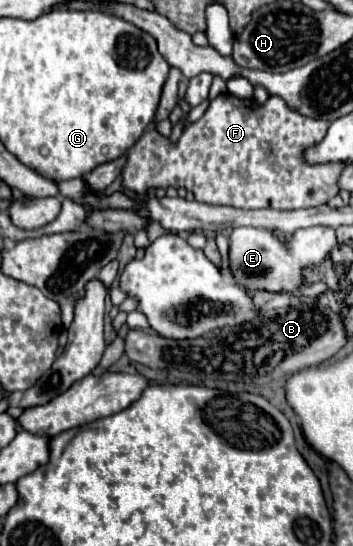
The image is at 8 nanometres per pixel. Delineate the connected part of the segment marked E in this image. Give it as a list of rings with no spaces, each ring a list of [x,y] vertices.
[[[313,226],[293,232],[287,246],[279,244],[265,228],[235,228],[231,234],[229,266],[235,276],[235,284],[245,290],[297,290],[301,286],[301,274],[307,266],[323,262],[325,254],[337,246],[335,230],[327,226]]]

